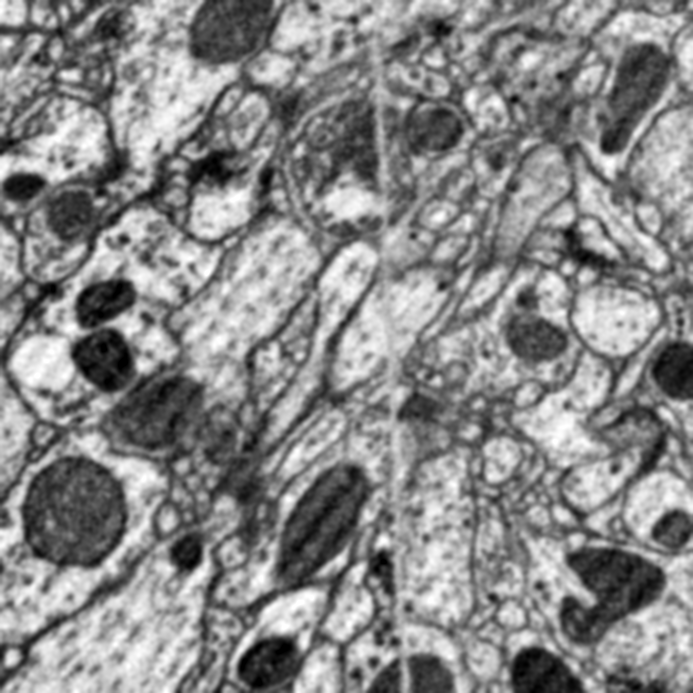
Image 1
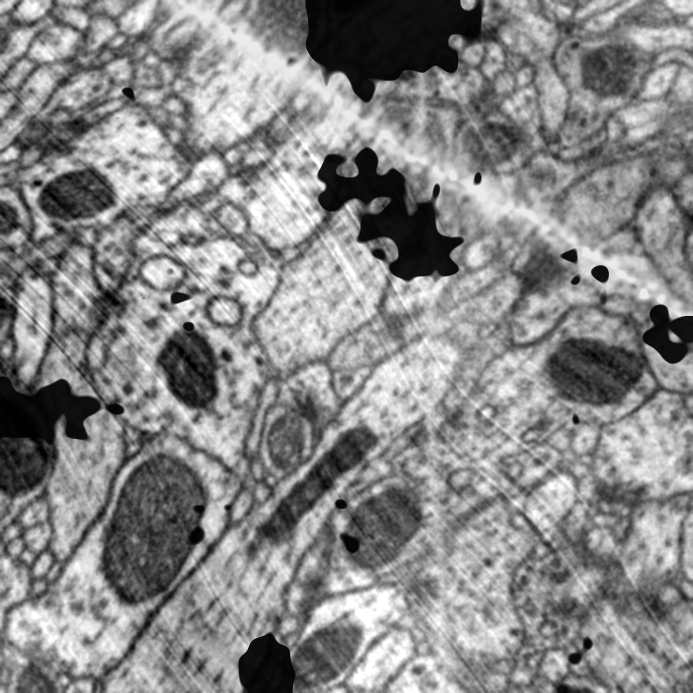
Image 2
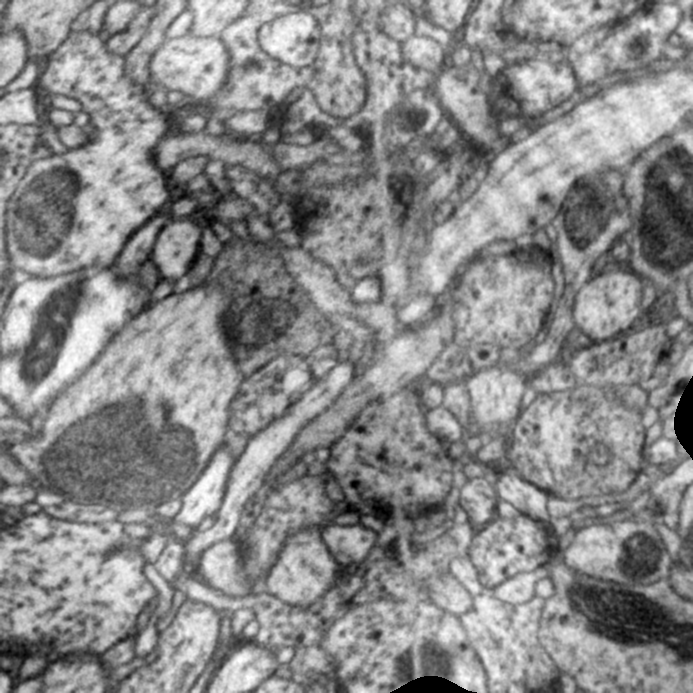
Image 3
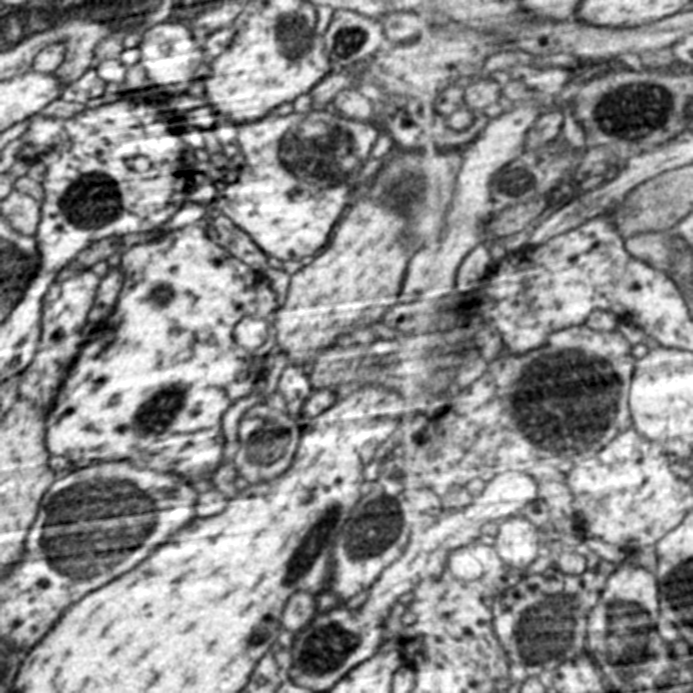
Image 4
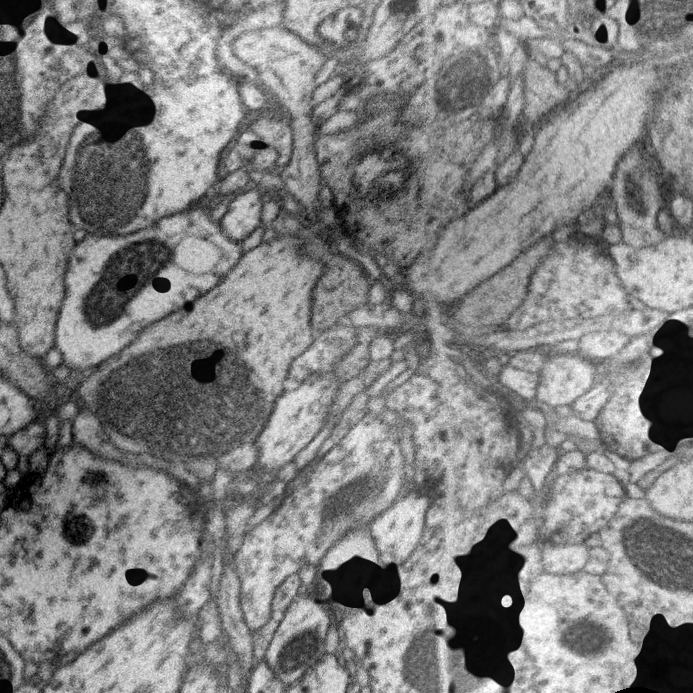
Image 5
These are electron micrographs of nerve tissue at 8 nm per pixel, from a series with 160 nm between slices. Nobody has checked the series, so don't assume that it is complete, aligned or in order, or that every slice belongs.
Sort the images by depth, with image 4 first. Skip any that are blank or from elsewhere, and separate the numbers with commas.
4, 2, 1, 5, 3

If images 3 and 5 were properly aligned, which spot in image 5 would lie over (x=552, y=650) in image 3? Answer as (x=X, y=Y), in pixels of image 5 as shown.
(x=617, y=611)

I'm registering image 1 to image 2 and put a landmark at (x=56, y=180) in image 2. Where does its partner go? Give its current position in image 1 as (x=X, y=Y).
(x=5, y=173)

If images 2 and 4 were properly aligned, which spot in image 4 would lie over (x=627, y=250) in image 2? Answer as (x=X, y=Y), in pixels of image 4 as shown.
(x=639, y=258)

